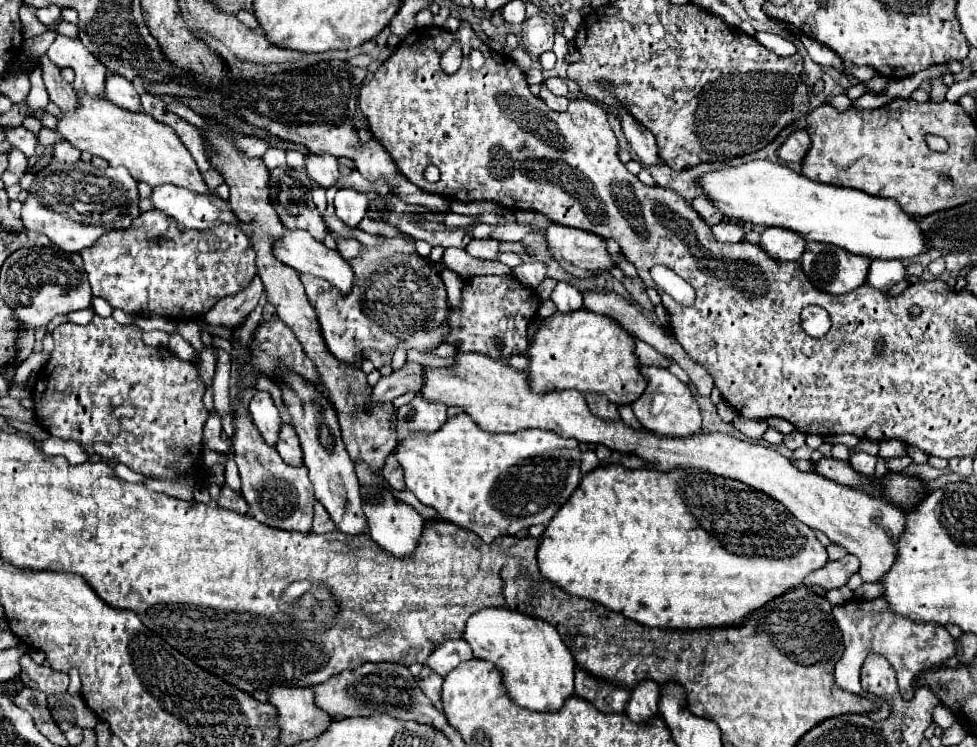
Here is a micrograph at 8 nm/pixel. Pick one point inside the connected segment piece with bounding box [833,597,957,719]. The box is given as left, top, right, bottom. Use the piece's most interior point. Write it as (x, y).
(867, 626)

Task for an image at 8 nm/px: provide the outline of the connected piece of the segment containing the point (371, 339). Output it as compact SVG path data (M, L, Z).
M385 239L373 247L363 247L349 263L353 265L357 285L347 295L337 293L327 281L301 275L309 303L317 313L321 335L333 357L343 363L365 357L379 369L391 363L397 347L423 351L441 343L441 337L445 337L445 309L449 309L447 291L439 273L429 267L427 259L415 255L411 243Z

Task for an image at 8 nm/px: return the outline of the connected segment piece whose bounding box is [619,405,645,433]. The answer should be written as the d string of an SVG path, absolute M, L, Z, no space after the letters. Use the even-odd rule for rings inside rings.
M621 405L621 407L619 407L619 413L621 413L621 419L623 419L623 423L625 423L625 425L629 425L631 429L639 429L641 433L645 431L645 429L641 427L641 423L637 421L637 417L633 415L633 411L631 411L631 407L629 407L629 405Z

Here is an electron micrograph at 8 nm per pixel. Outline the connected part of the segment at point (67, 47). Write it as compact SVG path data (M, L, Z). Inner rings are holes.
M57 35L47 51L47 57L57 67L71 67L75 71L73 89L79 97L105 97L107 67L101 65L79 39Z

